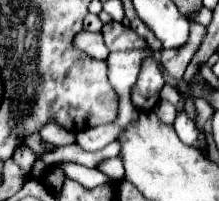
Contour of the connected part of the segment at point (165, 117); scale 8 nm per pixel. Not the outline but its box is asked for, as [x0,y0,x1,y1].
[156,102,176,124]

